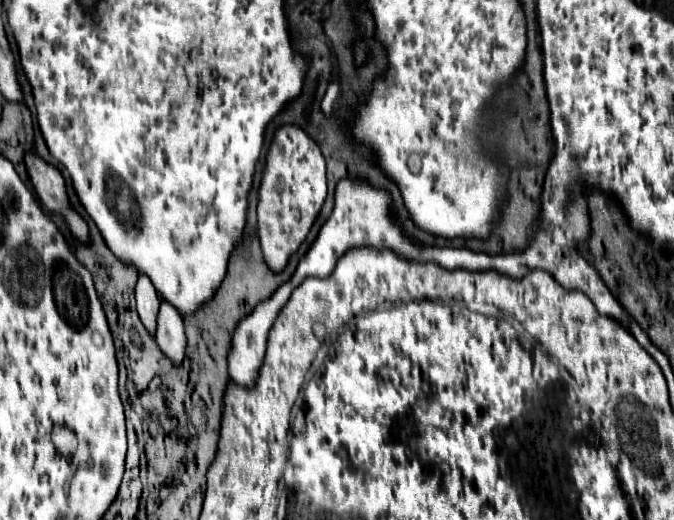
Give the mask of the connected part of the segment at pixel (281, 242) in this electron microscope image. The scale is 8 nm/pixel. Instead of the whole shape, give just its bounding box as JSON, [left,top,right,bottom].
[258,124,326,272]

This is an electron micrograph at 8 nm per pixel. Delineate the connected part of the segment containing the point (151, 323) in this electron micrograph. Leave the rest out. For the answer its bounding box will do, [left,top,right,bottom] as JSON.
[136,274,160,334]

